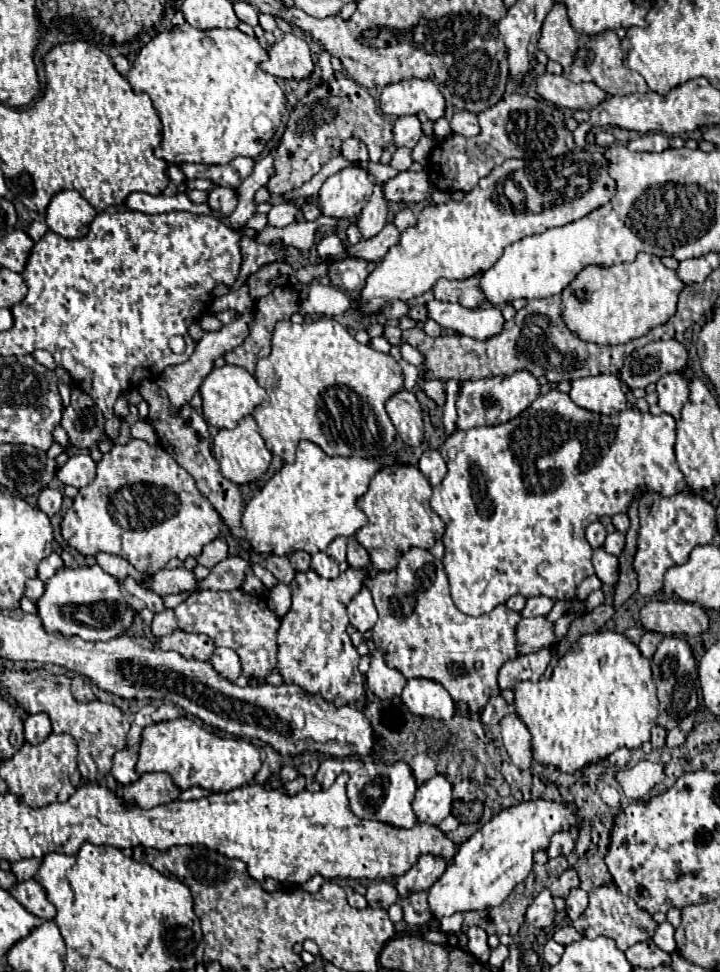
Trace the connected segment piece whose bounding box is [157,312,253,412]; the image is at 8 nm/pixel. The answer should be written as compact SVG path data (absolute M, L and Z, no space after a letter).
M251 312L251 314L243 314L241 318L237 318L237 320L229 322L229 324L225 324L225 326L223 326L221 330L217 330L217 332L207 332L207 334L203 334L203 338L197 342L195 352L191 354L191 358L189 358L187 362L177 364L177 366L167 366L167 368L161 372L161 376L157 378L157 384L159 384L159 388L163 388L163 390L167 392L169 402L171 402L171 408L173 408L175 412L179 412L181 406L185 406L185 404L191 402L191 398L193 398L193 394L199 390L203 378L213 370L213 362L215 362L219 356L223 356L225 352L237 348L237 346L247 338L247 334L249 334L249 328L247 328L247 326L249 326L251 320L253 320L253 312Z

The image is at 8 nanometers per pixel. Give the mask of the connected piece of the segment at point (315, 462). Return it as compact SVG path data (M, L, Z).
M303 440L297 446L297 460L293 464L283 464L281 470L273 474L273 478L247 502L241 526L245 528L245 548L257 554L275 554L275 556L291 556L297 550L305 550L307 554L325 552L327 546L337 536L353 536L359 528L367 524L367 516L357 508L357 498L367 492L369 480L377 470L383 468L379 458L375 460L361 460L361 458L341 458L341 456L327 456L317 444Z

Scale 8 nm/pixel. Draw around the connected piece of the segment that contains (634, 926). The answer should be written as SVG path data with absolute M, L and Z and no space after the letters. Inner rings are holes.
M607 884L607 886L599 886L599 888L593 888L589 892L589 906L585 910L585 914L581 914L581 918L577 918L573 922L573 928L581 934L581 936L587 936L587 938L597 938L597 936L609 936L615 940L617 948L619 950L627 950L629 946L637 944L637 942L643 942L643 940L649 940L657 928L657 922L653 922L651 914L641 910L633 898L621 894L617 890L615 884Z

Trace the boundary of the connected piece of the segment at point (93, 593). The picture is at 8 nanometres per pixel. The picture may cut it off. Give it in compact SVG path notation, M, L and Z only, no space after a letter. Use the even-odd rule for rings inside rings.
M81 566L81 568L61 568L53 578L45 580L45 592L35 600L41 624L49 632L75 634L83 640L109 640L131 626L135 610L129 608L121 594L119 582L101 570L101 566Z

